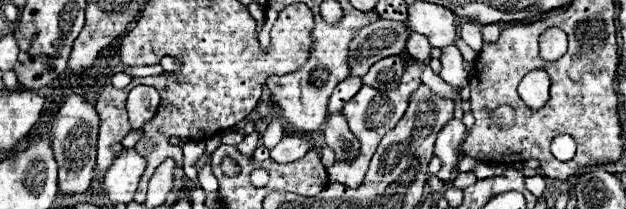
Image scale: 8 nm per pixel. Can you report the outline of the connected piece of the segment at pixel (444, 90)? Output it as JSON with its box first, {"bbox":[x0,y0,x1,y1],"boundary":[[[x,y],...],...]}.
{"bbox":[421,66,459,98],"boundary":[[[423,66],[423,72],[421,72],[421,82],[423,84],[427,84],[437,96],[441,96],[441,98],[453,98],[453,96],[457,96],[459,94],[459,90],[457,88],[453,88],[453,86],[449,86],[449,84],[445,84],[435,72],[431,72],[431,68],[429,66]]]}

